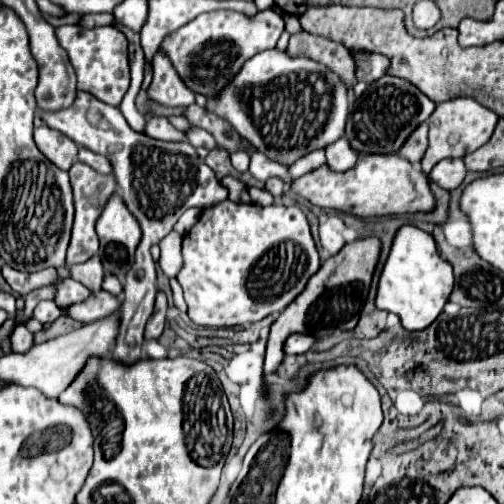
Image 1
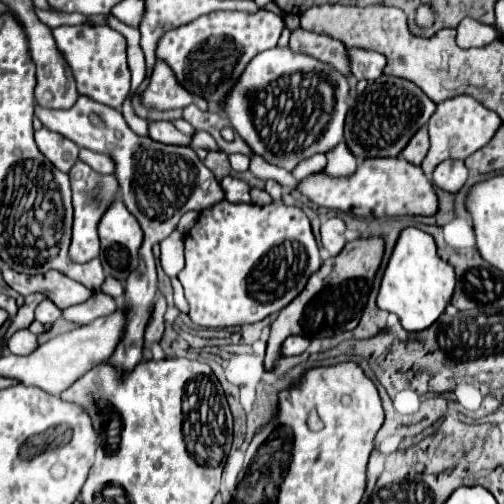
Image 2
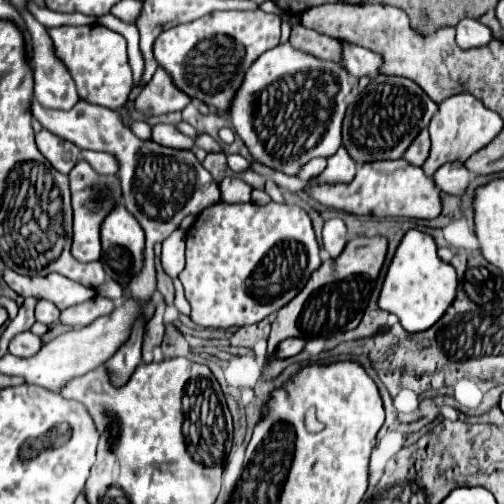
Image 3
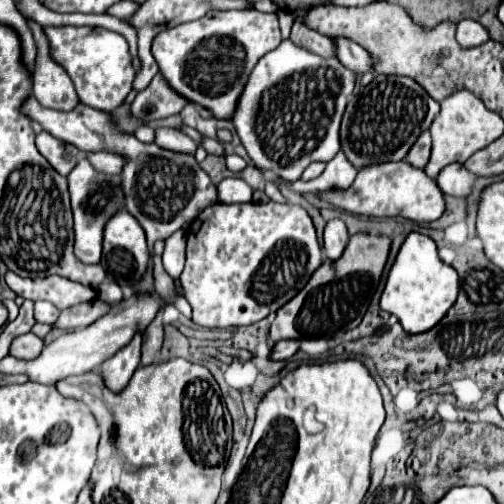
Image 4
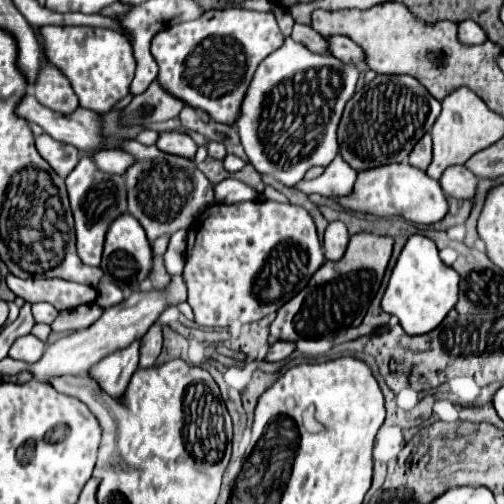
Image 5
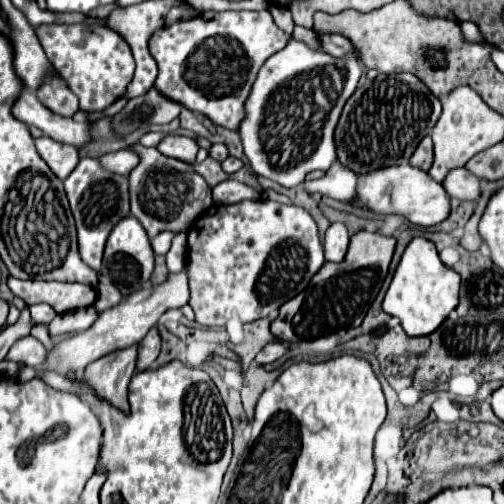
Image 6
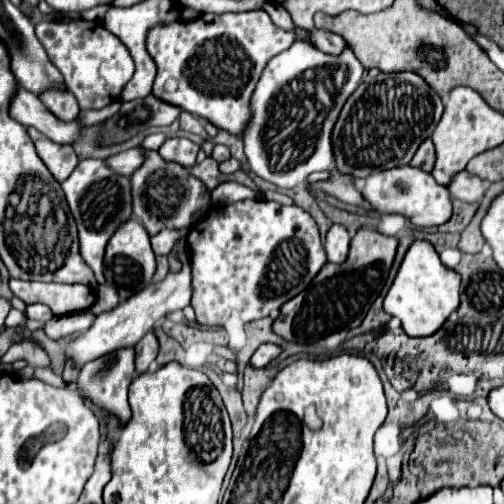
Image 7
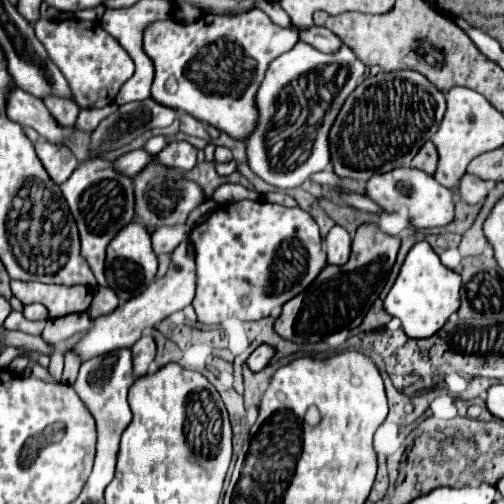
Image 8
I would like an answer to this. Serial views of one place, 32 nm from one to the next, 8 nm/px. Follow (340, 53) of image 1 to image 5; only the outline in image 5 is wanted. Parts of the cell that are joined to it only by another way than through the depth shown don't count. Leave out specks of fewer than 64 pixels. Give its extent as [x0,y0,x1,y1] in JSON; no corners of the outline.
[292,24,330,54]

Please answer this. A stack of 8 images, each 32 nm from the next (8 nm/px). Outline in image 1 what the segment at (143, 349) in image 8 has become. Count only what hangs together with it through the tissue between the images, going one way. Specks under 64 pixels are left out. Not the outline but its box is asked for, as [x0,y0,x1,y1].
[146,290,166,338]

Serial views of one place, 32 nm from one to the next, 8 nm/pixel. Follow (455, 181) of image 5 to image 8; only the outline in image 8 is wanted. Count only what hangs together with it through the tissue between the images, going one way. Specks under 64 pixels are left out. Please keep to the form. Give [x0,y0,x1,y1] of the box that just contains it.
[456,174,490,204]

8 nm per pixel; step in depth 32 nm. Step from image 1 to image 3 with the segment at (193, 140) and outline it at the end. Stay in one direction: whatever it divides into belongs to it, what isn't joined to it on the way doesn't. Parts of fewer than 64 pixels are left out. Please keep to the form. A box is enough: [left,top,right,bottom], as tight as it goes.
[194,134,222,152]

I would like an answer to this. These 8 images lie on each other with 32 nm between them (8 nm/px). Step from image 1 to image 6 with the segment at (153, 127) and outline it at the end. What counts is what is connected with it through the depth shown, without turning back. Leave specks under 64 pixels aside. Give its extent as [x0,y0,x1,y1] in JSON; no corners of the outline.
[158,134,198,162]

